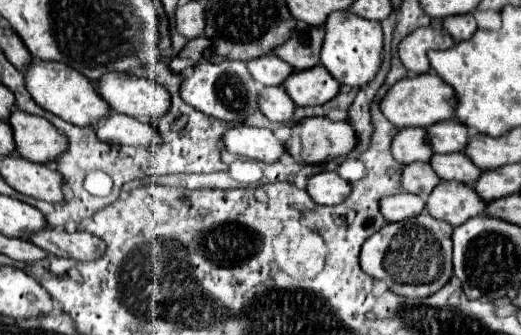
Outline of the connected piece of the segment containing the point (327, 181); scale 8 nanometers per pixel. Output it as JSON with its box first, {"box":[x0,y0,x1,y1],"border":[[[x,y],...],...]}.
{"box":[308,172,352,204],"border":[[[320,172],[308,180],[308,194],[316,204],[340,204],[352,192],[348,180],[340,178],[336,172]]]}

